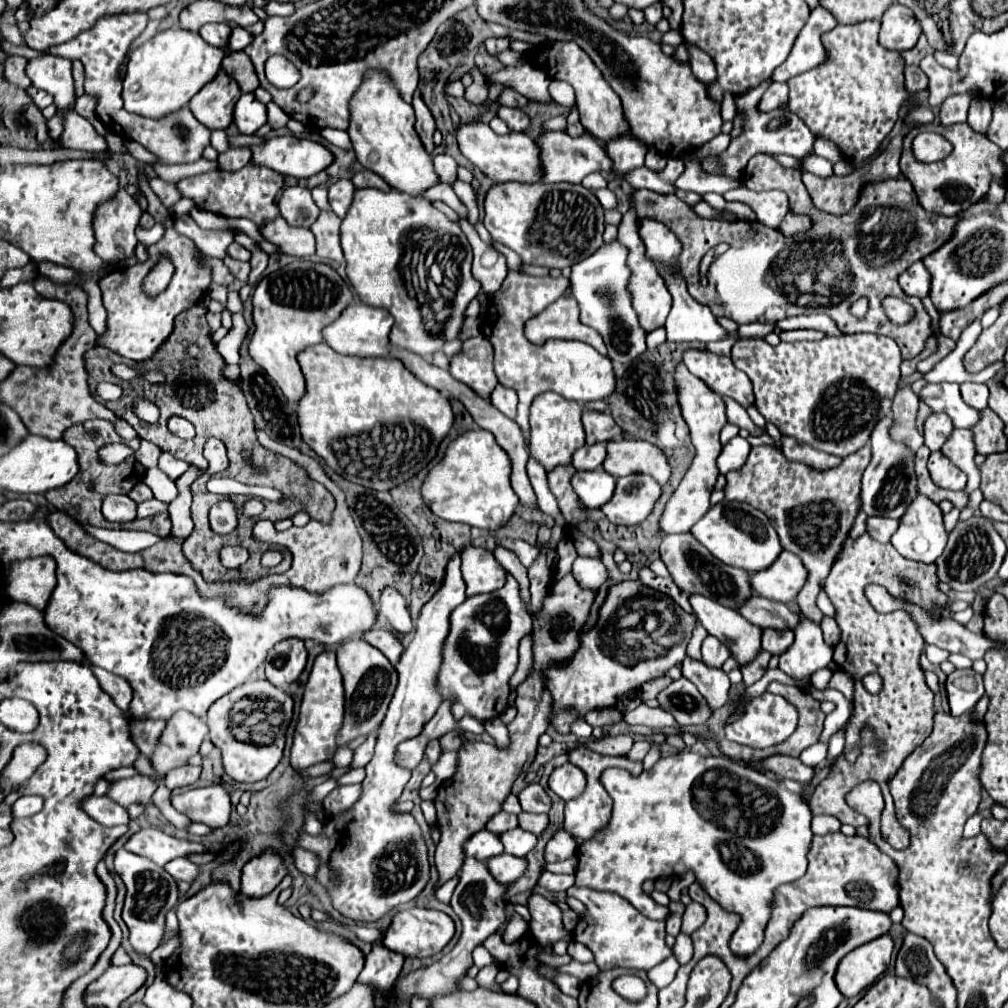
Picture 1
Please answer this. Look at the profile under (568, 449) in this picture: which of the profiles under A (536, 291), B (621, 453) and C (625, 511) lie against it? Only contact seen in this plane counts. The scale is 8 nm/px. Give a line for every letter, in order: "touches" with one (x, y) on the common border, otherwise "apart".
A: touches (544, 393)
B: apart
C: apart

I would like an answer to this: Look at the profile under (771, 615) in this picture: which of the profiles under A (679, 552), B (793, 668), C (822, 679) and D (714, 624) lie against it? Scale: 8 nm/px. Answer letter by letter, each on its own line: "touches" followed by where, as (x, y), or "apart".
A: touches (745, 602)
B: touches (799, 624)
C: apart
D: touches (749, 621)

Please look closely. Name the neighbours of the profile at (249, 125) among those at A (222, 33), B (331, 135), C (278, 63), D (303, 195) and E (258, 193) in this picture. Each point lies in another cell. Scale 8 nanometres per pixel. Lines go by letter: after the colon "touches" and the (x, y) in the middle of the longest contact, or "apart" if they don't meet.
A: apart
B: apart
C: apart
D: apart
E: apart

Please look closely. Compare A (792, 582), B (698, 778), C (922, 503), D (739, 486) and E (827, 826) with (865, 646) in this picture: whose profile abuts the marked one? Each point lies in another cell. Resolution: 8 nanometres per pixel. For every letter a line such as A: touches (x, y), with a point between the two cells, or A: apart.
A: apart
B: touches (810, 805)
C: touches (908, 557)
D: touches (833, 562)
E: touches (830, 816)

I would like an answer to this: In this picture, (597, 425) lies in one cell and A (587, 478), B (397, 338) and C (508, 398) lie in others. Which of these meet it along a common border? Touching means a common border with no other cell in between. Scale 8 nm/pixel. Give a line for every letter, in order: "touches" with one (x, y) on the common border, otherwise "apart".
A: apart
B: apart
C: apart

